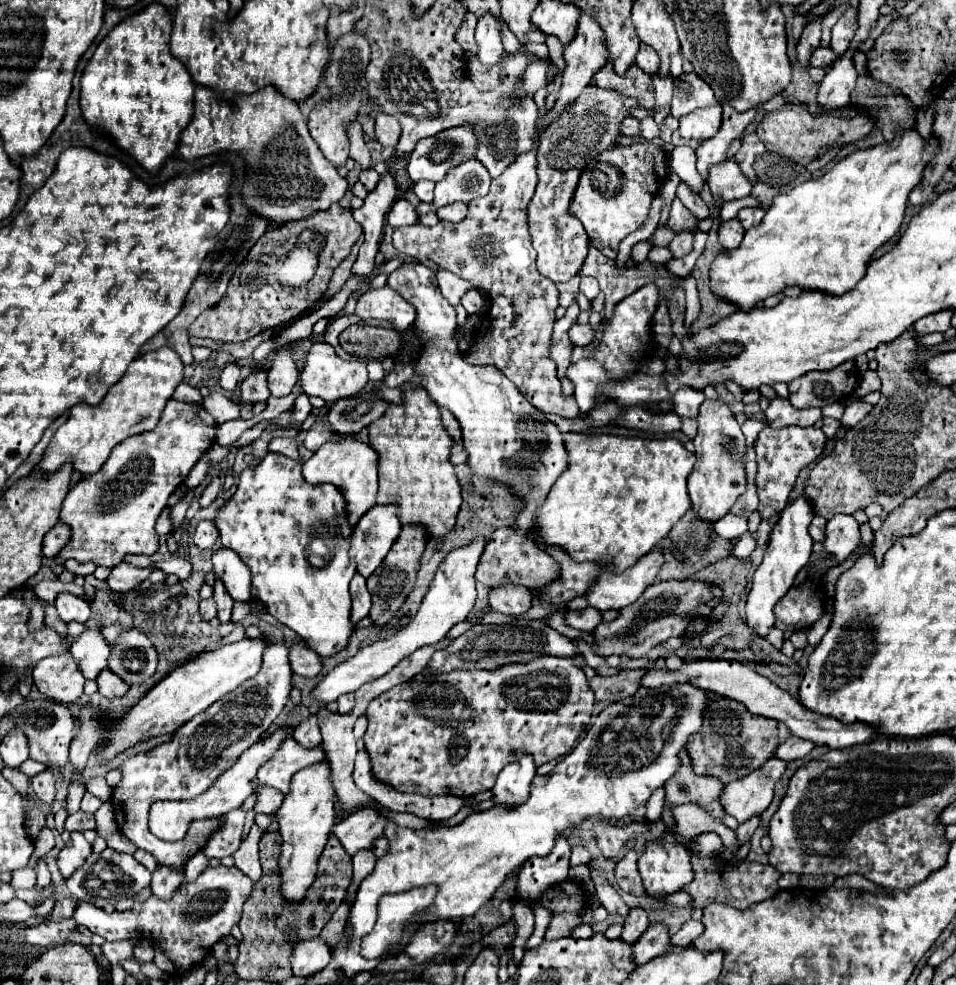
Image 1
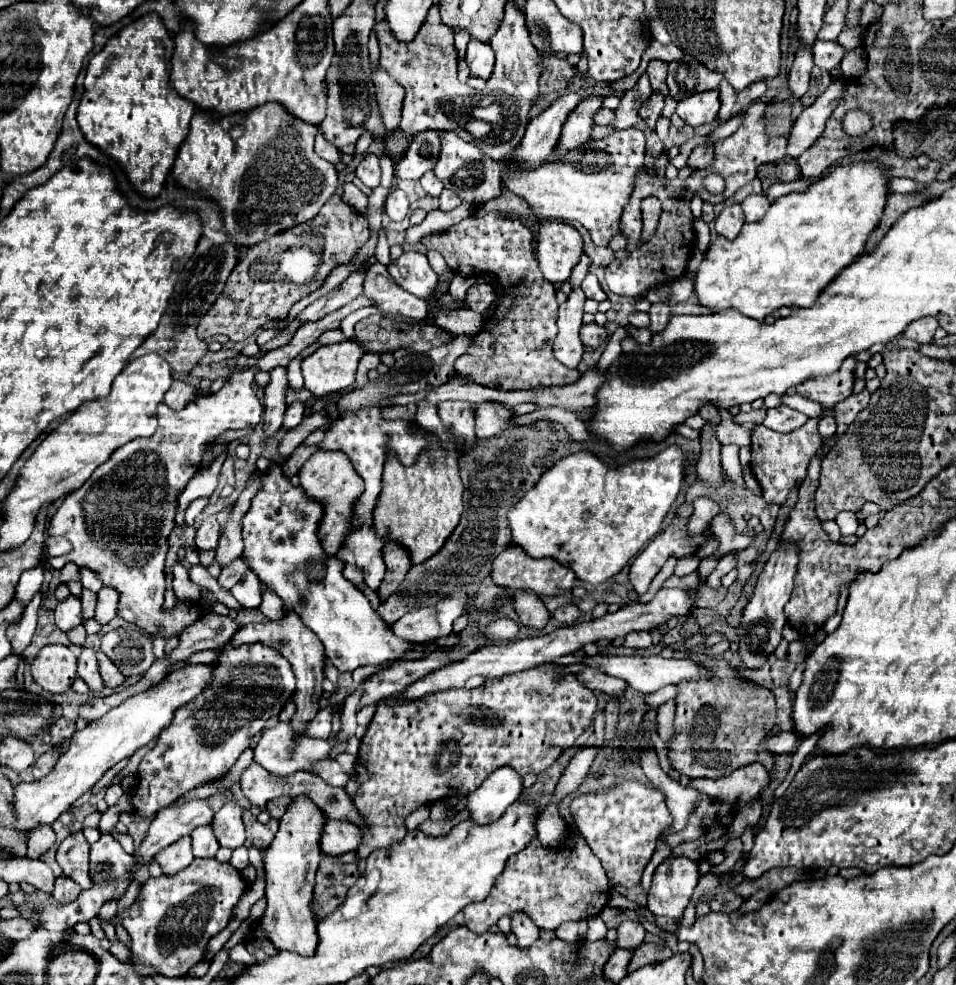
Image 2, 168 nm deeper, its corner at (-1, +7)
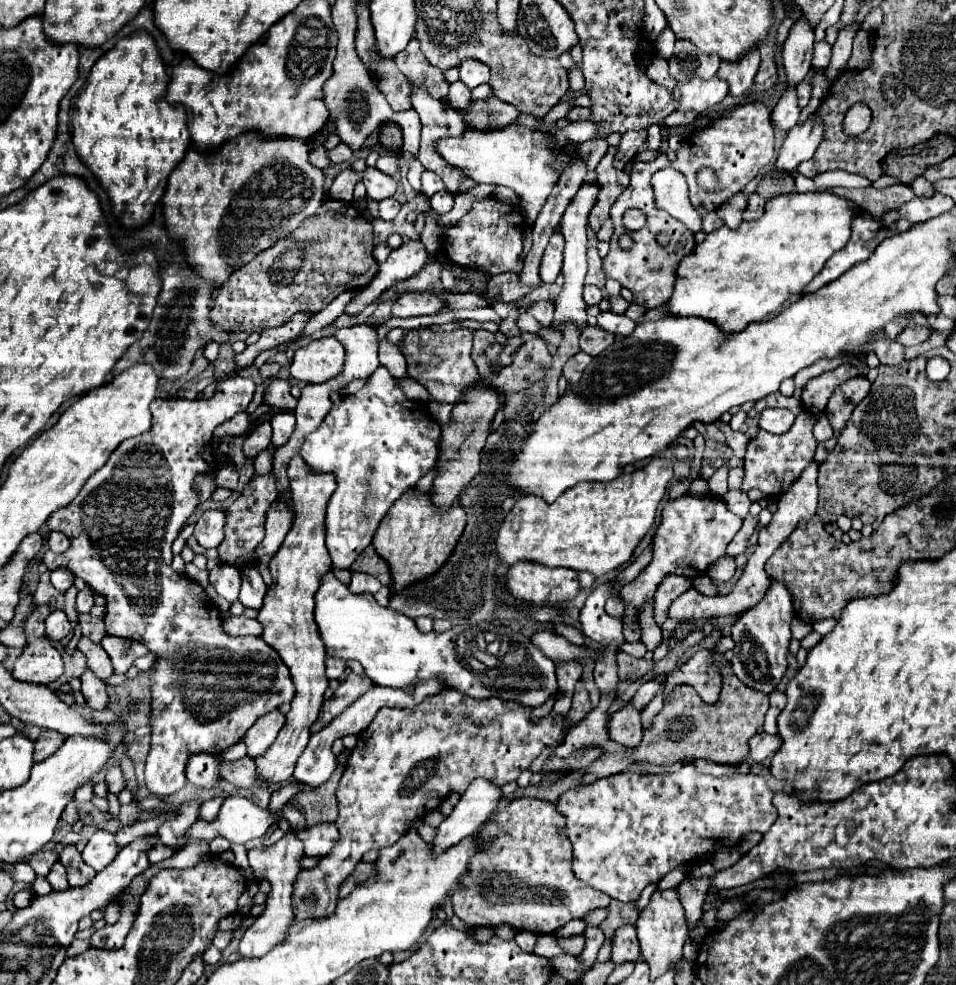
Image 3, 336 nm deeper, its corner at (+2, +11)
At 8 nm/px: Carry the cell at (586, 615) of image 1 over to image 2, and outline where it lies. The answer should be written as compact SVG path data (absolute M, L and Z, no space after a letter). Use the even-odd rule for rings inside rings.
M566 604L566 606L558 608L552 616L554 616L554 620L558 620L558 622L560 622L560 624L564 624L564 626L572 626L572 624L576 624L576 622L578 622L580 610L578 610L574 604Z

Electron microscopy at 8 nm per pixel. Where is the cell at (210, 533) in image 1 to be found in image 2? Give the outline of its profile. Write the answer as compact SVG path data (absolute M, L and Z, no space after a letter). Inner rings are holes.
M208 516L196 530L196 546L198 550L216 550L218 540L220 540L220 524L216 516Z

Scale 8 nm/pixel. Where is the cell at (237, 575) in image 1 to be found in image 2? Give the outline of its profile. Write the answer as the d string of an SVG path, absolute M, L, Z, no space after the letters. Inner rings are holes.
M246 572L244 578L232 588L232 594L246 610L254 610L262 600L262 584L254 572Z

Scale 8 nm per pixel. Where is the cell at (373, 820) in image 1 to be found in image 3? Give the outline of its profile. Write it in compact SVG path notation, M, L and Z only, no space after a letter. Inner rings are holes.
M315 824L311 828L305 828L299 832L299 838L305 844L305 854L307 856L327 856L331 848L339 840L339 832L335 824Z

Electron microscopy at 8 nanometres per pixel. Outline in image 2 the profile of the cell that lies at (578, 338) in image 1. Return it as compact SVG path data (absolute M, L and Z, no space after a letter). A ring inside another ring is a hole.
M584 324L580 336L582 336L582 342L584 342L588 348L598 348L598 346L604 344L608 332L606 332L606 328L602 328L602 326L598 326L598 324Z

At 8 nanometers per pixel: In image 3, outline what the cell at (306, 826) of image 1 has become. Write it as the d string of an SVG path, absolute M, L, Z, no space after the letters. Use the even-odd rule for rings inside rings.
M289 830L273 846L267 846L267 848L259 846L249 850L247 854L249 854L249 866L251 866L253 878L257 882L267 880L271 884L271 892L267 894L267 900L265 900L265 910L255 918L253 926L245 930L239 942L239 954L243 958L257 958L257 956L265 956L271 948L275 948L275 944L281 944L281 940L285 938L285 932L289 932L289 928L293 926L291 894L293 894L295 878L301 870L301 858L305 856L305 852L303 852L301 840L297 840L297 832Z

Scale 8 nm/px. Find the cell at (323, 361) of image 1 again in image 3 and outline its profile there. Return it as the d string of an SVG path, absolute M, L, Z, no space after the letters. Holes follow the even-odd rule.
M321 338L301 346L291 364L291 376L301 384L321 384L341 374L345 348L335 338Z

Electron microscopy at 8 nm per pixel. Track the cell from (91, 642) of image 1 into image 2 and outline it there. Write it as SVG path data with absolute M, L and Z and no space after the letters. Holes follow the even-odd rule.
M84 648L78 660L78 676L88 684L90 692L102 692L104 690L104 682L100 678L98 672L98 664L96 664L96 652L92 648Z

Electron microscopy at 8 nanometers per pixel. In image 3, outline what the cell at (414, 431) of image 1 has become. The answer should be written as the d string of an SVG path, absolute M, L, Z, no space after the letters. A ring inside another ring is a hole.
M415 486L409 488L409 492L405 492L385 514L385 520L381 520L373 538L375 550L381 552L391 568L393 588L405 588L405 584L417 582L437 572L437 568L455 548L465 528L465 520L467 516L459 500L453 504L453 508L445 508L445 512L441 512L441 508L433 508L429 492L419 492Z

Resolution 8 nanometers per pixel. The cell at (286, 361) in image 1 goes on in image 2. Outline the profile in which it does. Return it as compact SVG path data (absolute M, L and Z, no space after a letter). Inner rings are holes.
M274 368L270 372L272 380L266 386L266 394L264 394L264 414L262 414L262 422L264 422L264 432L268 436L272 436L274 432L280 430L282 420L284 420L284 392L288 388L288 380L286 380L286 368Z

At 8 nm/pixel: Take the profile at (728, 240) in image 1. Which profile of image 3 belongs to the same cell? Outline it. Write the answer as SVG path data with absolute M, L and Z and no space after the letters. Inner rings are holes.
M737 194L737 196L729 198L729 200L717 210L717 214L721 216L721 220L723 220L729 228L735 230L735 228L743 222L743 210L745 210L745 206L747 206L747 198L741 198L741 196Z

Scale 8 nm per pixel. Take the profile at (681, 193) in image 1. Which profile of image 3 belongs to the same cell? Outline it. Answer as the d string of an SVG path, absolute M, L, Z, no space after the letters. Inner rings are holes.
M707 212L705 216L703 216L703 232L713 232L713 230L717 230L717 228L721 228L723 226L723 222L719 220L719 216L715 214L715 212Z

